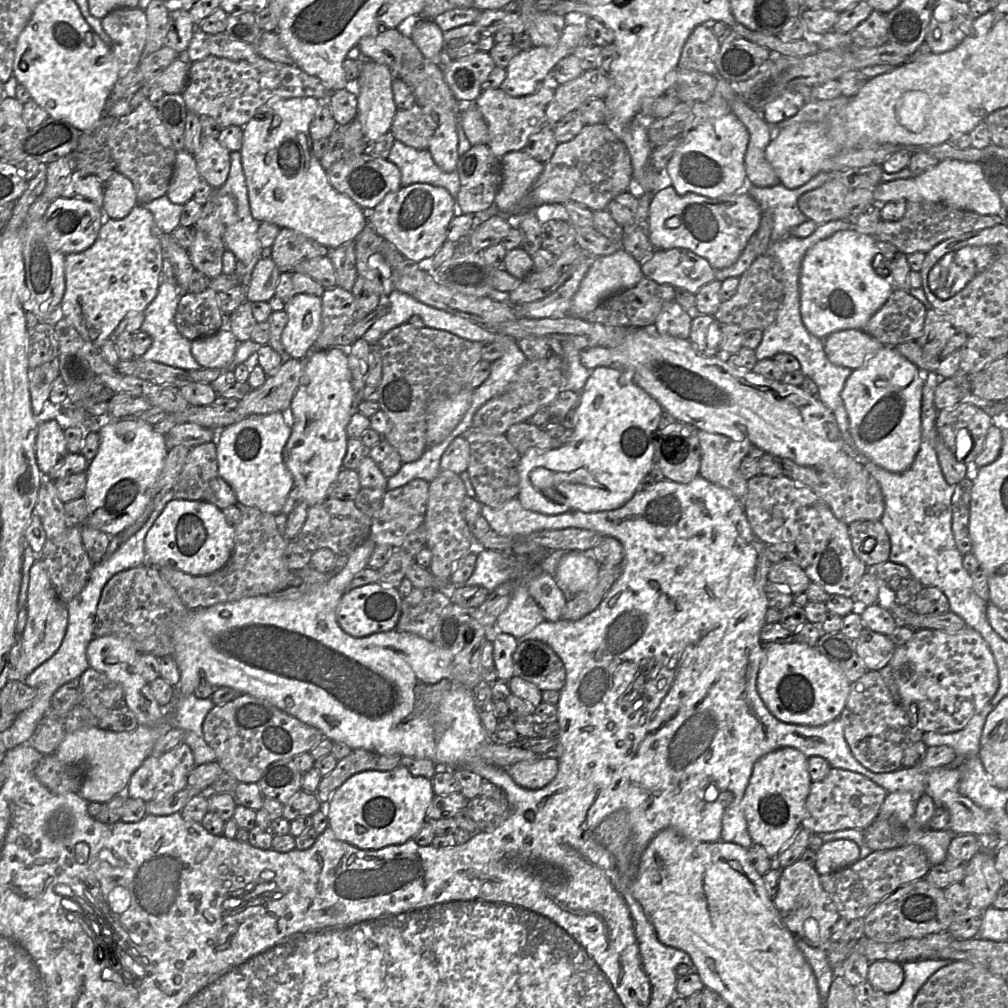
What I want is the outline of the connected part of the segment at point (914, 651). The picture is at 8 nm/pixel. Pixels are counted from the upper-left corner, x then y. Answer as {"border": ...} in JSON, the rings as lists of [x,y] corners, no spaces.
{"border":[[[971,627],[957,633],[934,629],[915,631],[908,642],[896,647],[889,664],[899,688],[901,704],[913,715],[923,732],[946,734],[962,730],[991,701],[999,688],[994,656],[981,634]]]}

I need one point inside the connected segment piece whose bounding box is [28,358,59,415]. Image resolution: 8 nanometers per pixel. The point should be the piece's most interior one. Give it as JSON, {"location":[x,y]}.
{"location":[41,378]}

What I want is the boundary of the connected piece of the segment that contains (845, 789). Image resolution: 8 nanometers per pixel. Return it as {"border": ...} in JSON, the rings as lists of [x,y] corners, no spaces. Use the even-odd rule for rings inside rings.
{"border":[[[832,767],[823,780],[812,782],[801,828],[812,834],[846,829],[864,830],[878,817],[888,794],[887,790],[862,774]]]}

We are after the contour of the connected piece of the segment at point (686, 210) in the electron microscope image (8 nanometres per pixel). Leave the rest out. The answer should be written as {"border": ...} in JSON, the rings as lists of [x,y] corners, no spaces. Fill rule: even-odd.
{"border":[[[672,187],[653,194],[649,205],[649,239],[656,249],[682,248],[705,258],[715,269],[734,264],[759,229],[763,211],[745,191],[716,198],[680,195]]]}

